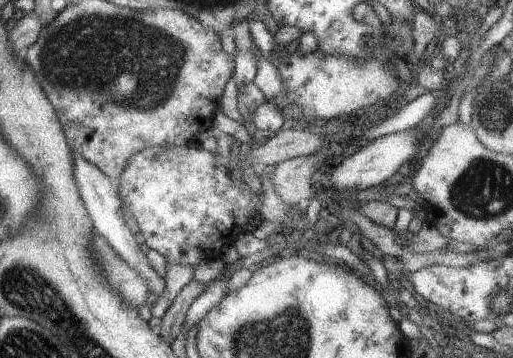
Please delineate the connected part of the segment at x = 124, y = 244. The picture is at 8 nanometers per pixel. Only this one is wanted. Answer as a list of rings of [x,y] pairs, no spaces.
[[[78,155],[73,160],[73,176],[75,176],[77,188],[79,188],[81,200],[83,200],[88,215],[92,218],[94,232],[101,234],[109,242],[109,246],[121,256],[121,260],[125,260],[133,270],[139,272],[139,276],[145,280],[147,288],[151,290],[154,297],[159,296],[165,290],[165,279],[161,278],[157,274],[157,270],[149,264],[145,247],[139,241],[139,238],[135,238],[133,232],[127,227],[125,212],[123,212],[121,199],[117,192],[117,184],[105,172],[101,172],[99,167],[95,166],[93,162],[89,162],[87,158]]]

